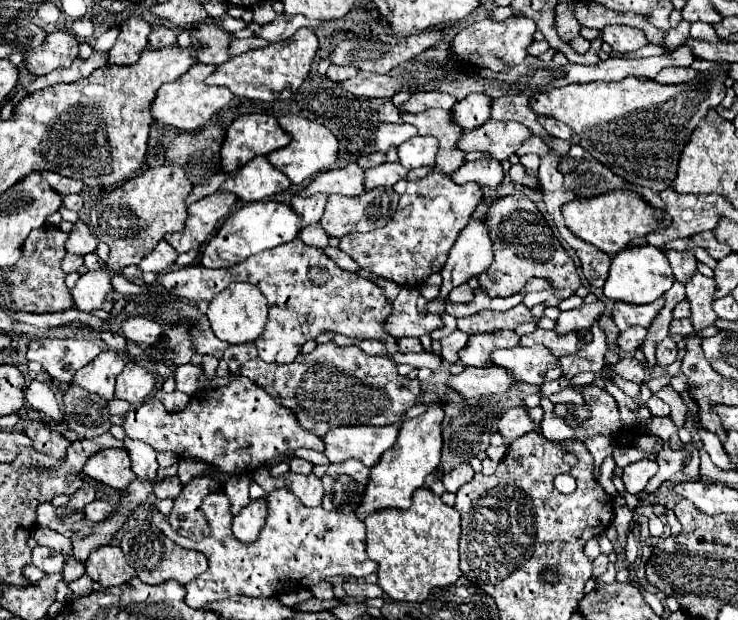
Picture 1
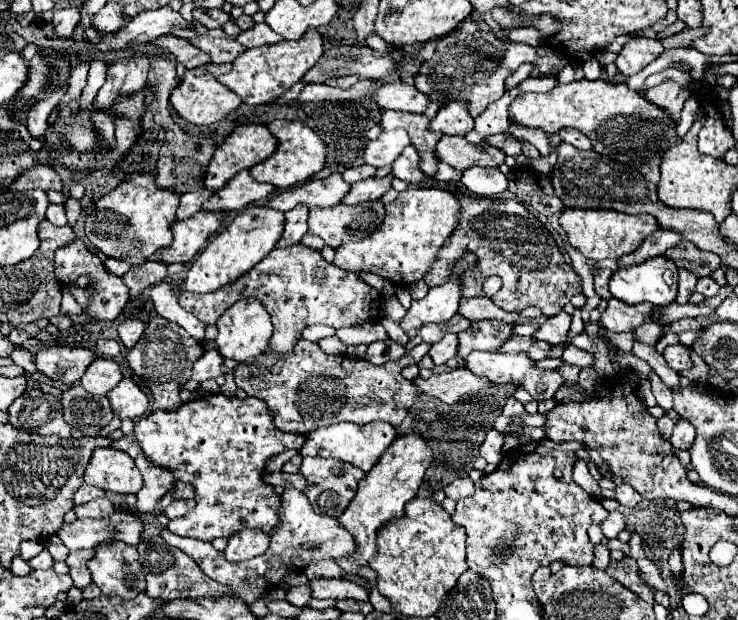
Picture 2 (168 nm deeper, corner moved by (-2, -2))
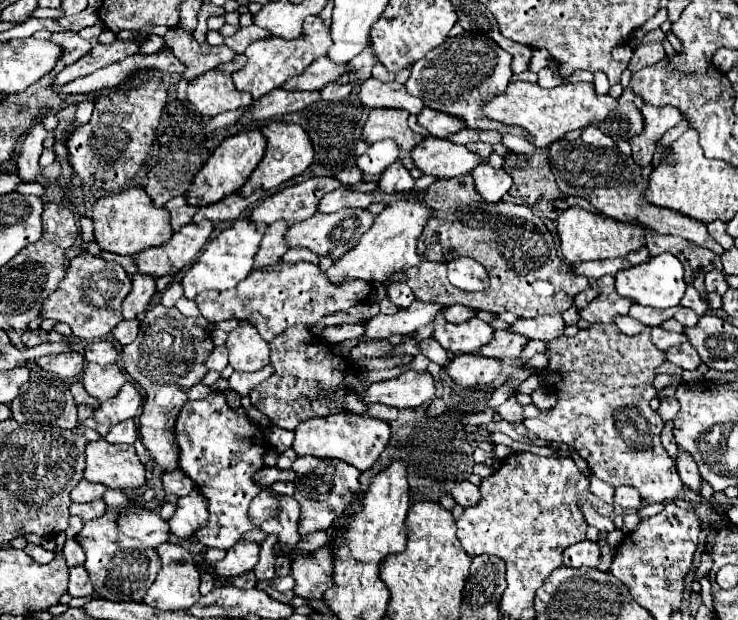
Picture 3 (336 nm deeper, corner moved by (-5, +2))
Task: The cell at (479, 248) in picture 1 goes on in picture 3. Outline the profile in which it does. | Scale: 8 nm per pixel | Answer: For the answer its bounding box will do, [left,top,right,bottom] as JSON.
[362,300,444,340]

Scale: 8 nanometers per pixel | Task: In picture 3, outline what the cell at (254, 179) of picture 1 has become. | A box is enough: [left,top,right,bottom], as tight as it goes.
[194,190,264,222]

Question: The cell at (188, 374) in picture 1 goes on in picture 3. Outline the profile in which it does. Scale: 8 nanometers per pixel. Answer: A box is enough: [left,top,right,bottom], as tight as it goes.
[206,346,228,372]

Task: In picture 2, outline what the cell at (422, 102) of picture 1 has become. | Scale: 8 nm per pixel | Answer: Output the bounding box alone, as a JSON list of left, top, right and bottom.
[373,80,429,114]

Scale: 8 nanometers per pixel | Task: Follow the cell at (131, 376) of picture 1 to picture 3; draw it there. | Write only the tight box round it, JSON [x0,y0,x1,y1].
[94,382,144,426]

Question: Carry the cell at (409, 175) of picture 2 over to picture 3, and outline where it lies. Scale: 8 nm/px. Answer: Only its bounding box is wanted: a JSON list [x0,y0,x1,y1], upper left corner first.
[378,160,414,194]

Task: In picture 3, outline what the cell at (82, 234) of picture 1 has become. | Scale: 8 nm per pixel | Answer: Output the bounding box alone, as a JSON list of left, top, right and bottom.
[42,250,130,340]

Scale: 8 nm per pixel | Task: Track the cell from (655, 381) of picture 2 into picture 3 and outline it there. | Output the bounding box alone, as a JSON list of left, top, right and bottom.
[658,398,680,422]

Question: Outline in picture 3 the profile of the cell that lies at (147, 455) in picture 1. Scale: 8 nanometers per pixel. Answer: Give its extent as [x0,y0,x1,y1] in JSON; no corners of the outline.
[106,420,138,444]

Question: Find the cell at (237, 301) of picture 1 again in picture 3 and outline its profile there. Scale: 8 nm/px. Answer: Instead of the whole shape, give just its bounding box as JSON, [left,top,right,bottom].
[226,322,270,372]

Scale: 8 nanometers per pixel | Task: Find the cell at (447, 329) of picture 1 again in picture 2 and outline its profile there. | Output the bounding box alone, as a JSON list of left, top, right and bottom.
[233,338,431,434]

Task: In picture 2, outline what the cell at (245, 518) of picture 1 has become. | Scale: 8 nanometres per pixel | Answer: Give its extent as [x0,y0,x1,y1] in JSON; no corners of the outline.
[225,530,269,562]

